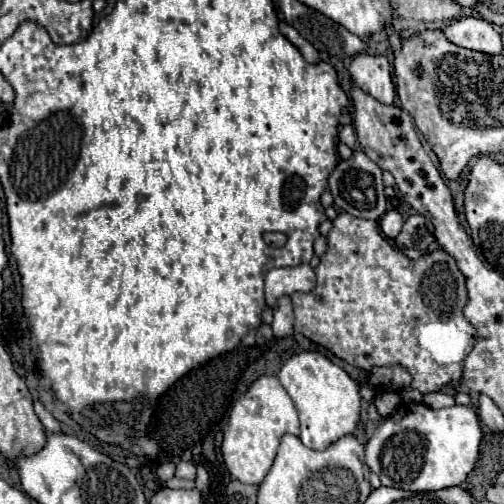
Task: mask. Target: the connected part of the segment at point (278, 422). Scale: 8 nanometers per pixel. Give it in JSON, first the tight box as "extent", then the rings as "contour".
{"extent":[222,375,300,485],"contour":[[[260,375],[232,405],[228,415],[228,429],[222,439],[222,459],[230,475],[242,483],[260,485],[272,467],[280,437],[284,433],[300,433],[296,407],[274,375]]]}

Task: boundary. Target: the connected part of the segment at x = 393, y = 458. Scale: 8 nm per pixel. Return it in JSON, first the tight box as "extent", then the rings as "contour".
{"extent":[366,403,482,491],"contour":[[[404,403],[394,415],[384,419],[376,433],[366,443],[366,463],[380,477],[384,487],[408,489],[408,491],[440,491],[448,487],[458,487],[466,481],[468,473],[478,461],[482,431],[478,415],[472,407],[454,405],[448,409],[430,409],[424,403]]]}

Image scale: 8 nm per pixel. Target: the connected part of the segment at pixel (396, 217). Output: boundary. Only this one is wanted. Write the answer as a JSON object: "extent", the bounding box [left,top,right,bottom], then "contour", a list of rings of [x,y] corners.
{"extent":[380,209,404,239],"contour":[[[390,209],[390,211],[380,219],[380,229],[382,229],[382,233],[384,233],[388,239],[396,239],[398,233],[400,233],[400,229],[402,229],[402,223],[404,223],[402,215],[400,215],[396,209]]]}

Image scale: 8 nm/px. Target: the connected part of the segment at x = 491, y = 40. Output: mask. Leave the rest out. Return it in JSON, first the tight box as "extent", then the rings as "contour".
{"extent":[444,17,502,55],"contour":[[[462,17],[450,23],[444,29],[444,35],[448,37],[448,41],[464,49],[472,49],[488,55],[500,55],[502,51],[498,29],[480,17]]]}

